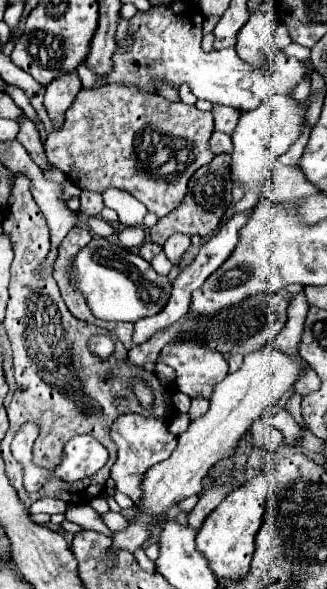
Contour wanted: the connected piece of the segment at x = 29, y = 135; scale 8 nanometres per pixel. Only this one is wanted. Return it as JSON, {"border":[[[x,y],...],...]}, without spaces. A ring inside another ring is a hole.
{"border":[[[22,118],[22,120],[20,120],[20,132],[18,132],[16,140],[28,150],[28,154],[32,156],[32,160],[34,160],[42,170],[46,170],[46,168],[50,166],[50,162],[48,162],[48,158],[46,158],[46,154],[44,154],[44,144],[42,144],[40,134],[38,134],[38,130],[36,130],[36,126],[34,126],[32,120],[28,120],[28,118]]]}

